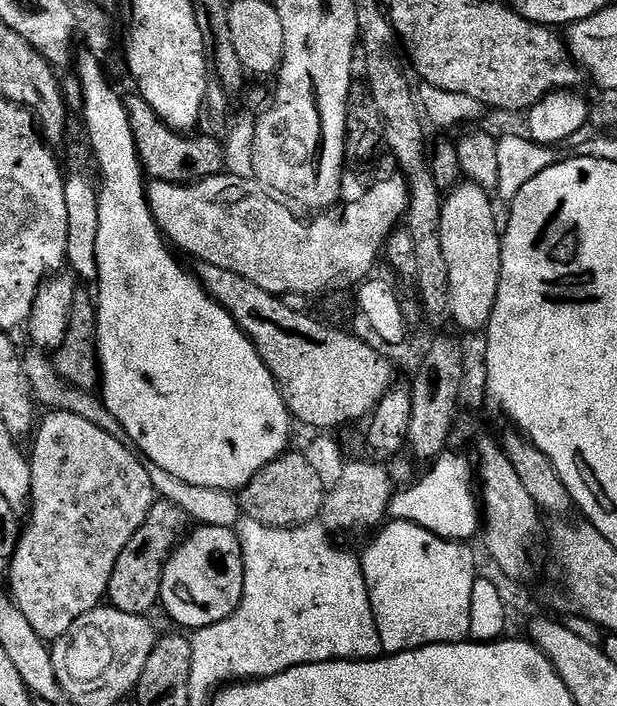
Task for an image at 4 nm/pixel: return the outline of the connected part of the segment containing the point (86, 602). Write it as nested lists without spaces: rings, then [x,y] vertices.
[[[52,410],[47,415],[48,417],[45,420],[43,417],[34,428],[34,439],[31,441],[31,443],[33,442],[32,452],[30,448],[32,506],[30,515],[27,517],[20,533],[16,553],[13,554],[7,568],[9,567],[8,584],[12,587],[10,595],[16,601],[16,608],[22,610],[22,614],[26,614],[26,622],[30,622],[30,626],[34,626],[34,630],[43,640],[54,642],[59,636],[66,634],[66,630],[70,630],[74,626],[74,622],[78,622],[78,618],[82,618],[86,614],[93,612],[95,608],[101,607],[102,601],[108,595],[110,574],[114,574],[118,554],[122,554],[122,550],[126,550],[126,542],[130,542],[130,538],[134,538],[134,534],[138,534],[142,522],[146,522],[146,518],[158,497],[154,490],[154,482],[150,482],[148,464],[120,436],[106,434],[106,430],[94,426],[94,422],[86,422],[86,418],[78,418],[78,414]]]

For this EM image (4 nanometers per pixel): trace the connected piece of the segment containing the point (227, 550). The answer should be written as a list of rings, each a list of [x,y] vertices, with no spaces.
[[[201,524],[193,527],[187,533],[185,539],[177,544],[172,552],[172,556],[166,562],[164,573],[162,574],[162,586],[160,587],[160,604],[162,608],[168,611],[168,616],[176,624],[181,624],[182,627],[188,628],[184,630],[195,630],[198,628],[205,628],[206,626],[214,626],[218,622],[222,622],[226,618],[230,618],[234,614],[234,610],[238,610],[238,606],[242,602],[242,586],[244,585],[244,563],[242,562],[242,546],[240,540],[236,537],[235,531],[230,528],[223,528],[222,526],[206,526]]]

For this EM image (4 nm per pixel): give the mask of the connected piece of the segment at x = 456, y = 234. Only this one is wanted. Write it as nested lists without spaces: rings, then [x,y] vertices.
[[[461,182],[457,184],[451,192],[444,196],[440,233],[442,234],[442,258],[446,258],[446,266],[450,273],[450,320],[453,325],[456,323],[464,332],[483,333],[485,329],[487,329],[490,318],[492,317],[492,311],[496,305],[496,299],[498,298],[498,286],[500,285],[500,275],[502,274],[502,250],[500,249],[502,243],[502,228],[501,225],[496,225],[496,212],[492,209],[491,199],[493,200],[493,197],[489,195],[485,189],[471,182]]]

